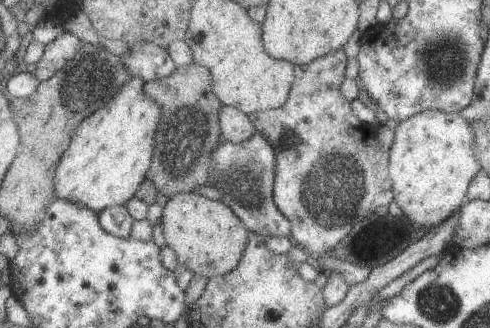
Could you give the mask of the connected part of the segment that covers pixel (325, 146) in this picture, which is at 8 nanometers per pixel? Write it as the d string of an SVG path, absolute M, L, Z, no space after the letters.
M343 48L340 51L333 52L333 54L315 60L311 64L297 65L296 83L293 84L292 95L289 98L288 104L279 109L255 112L250 116L256 130L263 132L271 140L271 144L273 144L277 152L277 184L274 185L274 200L277 202L277 207L281 212L291 220L291 240L303 246L312 257L332 252L335 246L351 232L351 226L355 226L357 222L361 222L369 212L377 210L379 206L388 206L390 202L396 200L394 183L391 177L391 150L381 150L381 145L376 138L374 129L368 128L361 122L361 118L353 110L352 102L348 102L343 97L343 94L341 94L343 84L347 84L348 82L348 79L345 78L345 70L347 70L347 54L345 54Z

